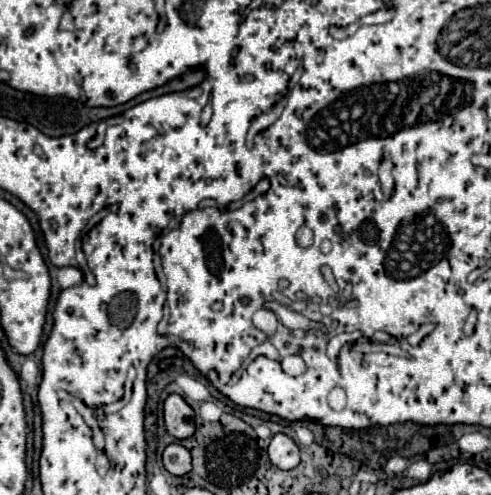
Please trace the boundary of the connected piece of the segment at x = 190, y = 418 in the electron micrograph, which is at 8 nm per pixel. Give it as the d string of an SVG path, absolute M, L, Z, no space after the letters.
M170 395L164 401L164 421L168 433L176 439L186 439L194 433L194 411L180 395Z

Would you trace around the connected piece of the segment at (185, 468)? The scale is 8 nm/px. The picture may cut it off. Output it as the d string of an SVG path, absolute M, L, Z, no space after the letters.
M172 443L164 449L164 467L172 473L172 475L186 475L192 465L190 465L190 451L178 443Z

